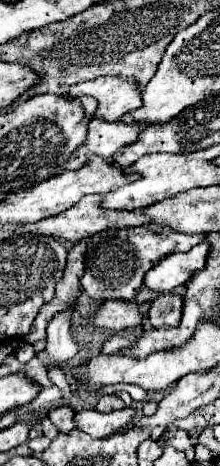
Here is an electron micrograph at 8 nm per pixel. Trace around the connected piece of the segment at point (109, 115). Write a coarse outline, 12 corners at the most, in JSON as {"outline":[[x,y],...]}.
{"outline":[[101,76],[71,86],[69,98],[97,100],[95,118],[115,122],[141,106],[135,82]]}

